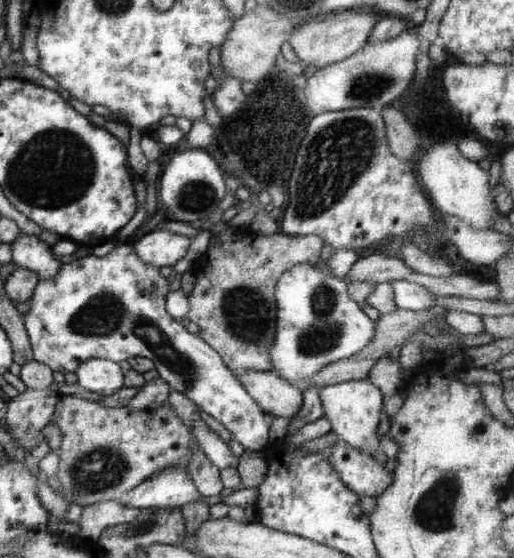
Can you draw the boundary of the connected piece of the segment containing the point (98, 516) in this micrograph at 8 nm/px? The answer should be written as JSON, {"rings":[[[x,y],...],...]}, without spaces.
{"rings":[[[118,499],[97,501],[93,505],[87,505],[83,507],[79,519],[79,538],[97,540],[106,528],[119,523],[129,523],[143,510],[145,508],[125,507]]]}

